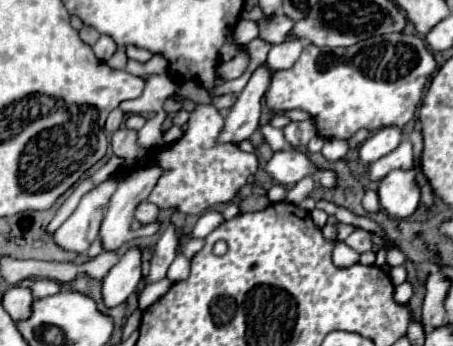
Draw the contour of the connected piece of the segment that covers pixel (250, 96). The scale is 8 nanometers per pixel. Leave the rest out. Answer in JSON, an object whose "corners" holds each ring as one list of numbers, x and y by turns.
{"corners":[[267,63,259,65,245,89,237,95,231,113,225,119,225,131,221,133,223,143,241,143,249,139,261,125,261,101,269,89,273,71]]}

